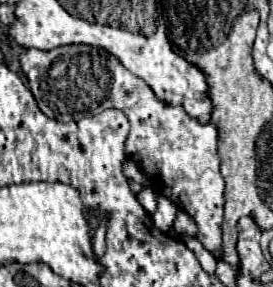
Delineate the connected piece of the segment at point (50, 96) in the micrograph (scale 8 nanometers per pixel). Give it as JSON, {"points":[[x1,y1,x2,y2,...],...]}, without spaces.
{"points":[[65,45,51,51,41,49,27,49,21,57,21,71,25,73,29,81,29,89,37,99,39,109,49,117,57,121,71,121,83,115,83,111,93,113,91,109,121,109,131,121,131,131,125,143,125,153,131,157,139,169,159,169,157,179,163,189,159,189,165,197,173,199,185,213,189,213,195,219,197,225,197,239,201,245,215,257,223,259,223,239,221,239,221,223,223,223,223,177,219,173,219,157,217,157,217,129,211,123,197,123,191,115,185,113,181,105,169,105,151,91,151,87,137,75,133,75,129,69,121,65,117,57,107,53,105,49,91,47,91,45]]}

